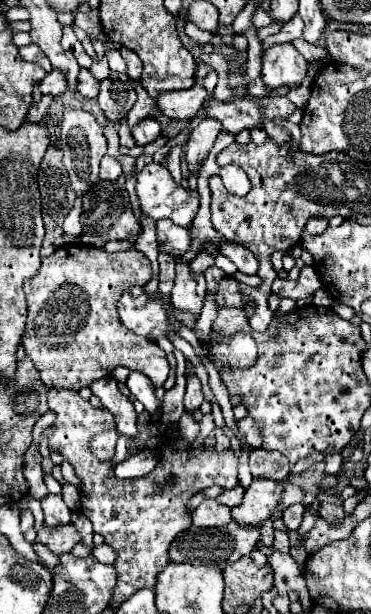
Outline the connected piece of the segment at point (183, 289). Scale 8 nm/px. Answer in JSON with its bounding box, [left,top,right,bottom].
[171,257,205,315]

